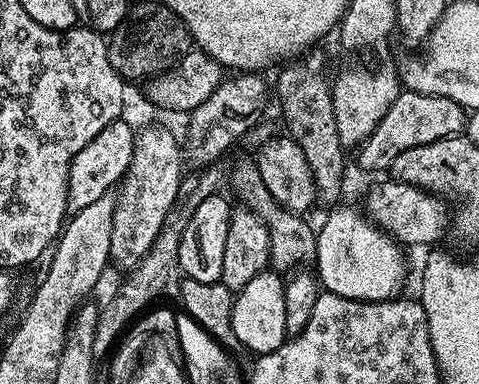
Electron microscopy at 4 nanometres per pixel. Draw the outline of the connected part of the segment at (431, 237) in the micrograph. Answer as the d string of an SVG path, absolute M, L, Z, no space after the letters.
M396 181L381 183L378 187L371 188L369 196L366 197L365 203L363 202L364 210L367 212L369 218L403 245L408 245L408 243L433 243L429 245L440 244L437 242L444 237L445 231L447 235L447 232L451 227L451 211L450 208L448 211L445 206L447 206L447 203L442 196L434 195L431 191L424 191L422 187L407 185L406 183L399 183Z

